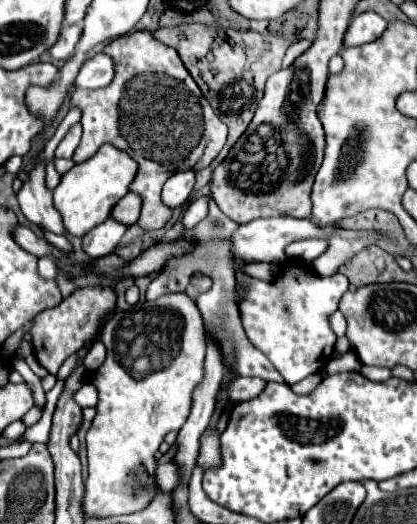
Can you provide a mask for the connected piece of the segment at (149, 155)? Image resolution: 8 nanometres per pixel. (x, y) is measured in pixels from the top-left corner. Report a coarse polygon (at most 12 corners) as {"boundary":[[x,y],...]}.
{"boundary":[[149,32],[103,52],[113,82],[75,90],[81,164],[139,164],[137,224],[171,218],[165,180],[227,140],[177,52]]}

